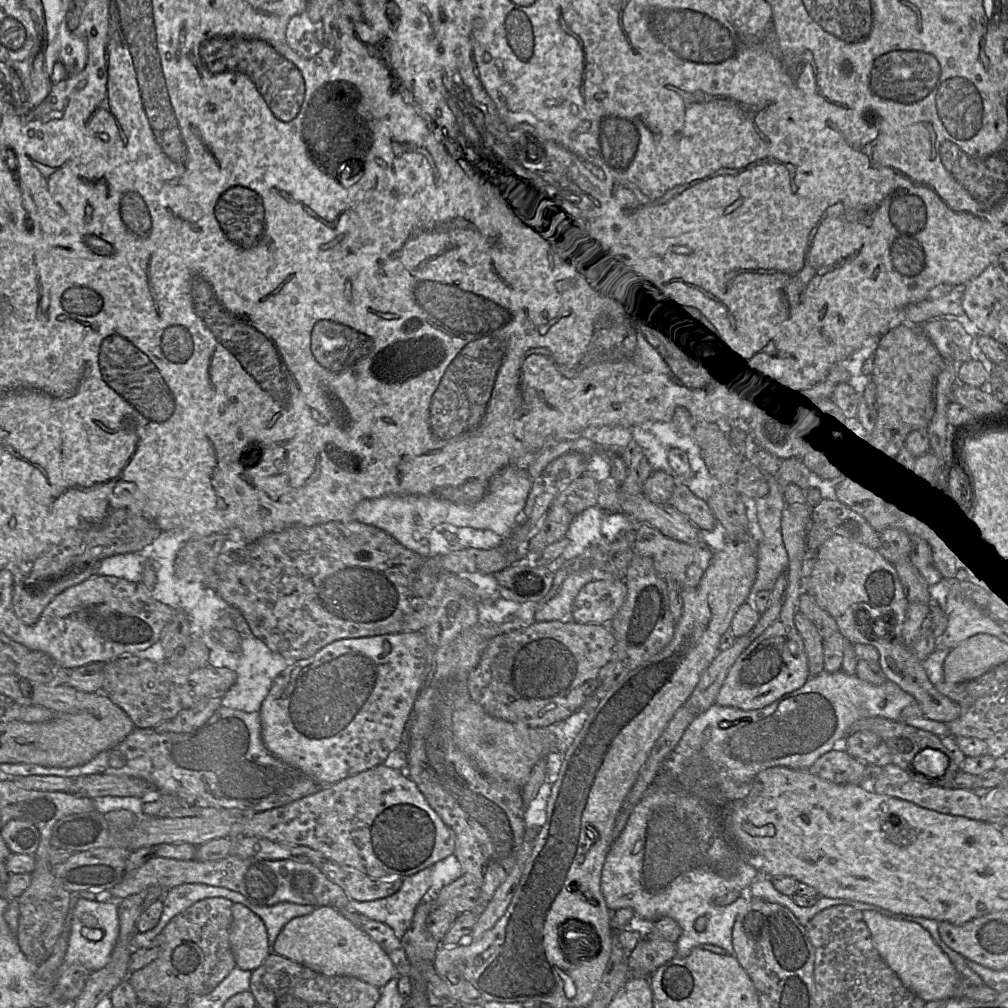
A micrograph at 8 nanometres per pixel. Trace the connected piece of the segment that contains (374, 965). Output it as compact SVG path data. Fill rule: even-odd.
M332 906L315 907L311 913L289 921L275 939L271 952L296 962L316 973L325 976L355 977L378 989L383 988L391 978L398 976L393 963L380 945Z

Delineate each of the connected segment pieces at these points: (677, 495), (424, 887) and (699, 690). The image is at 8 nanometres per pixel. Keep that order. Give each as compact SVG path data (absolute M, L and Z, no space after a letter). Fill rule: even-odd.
M676 484L669 504L686 515L699 529L710 531L717 524L717 519L708 503L695 496L684 484Z
M427 867L403 877L401 888L396 893L372 901L350 899L345 909L386 924L400 940L411 925L416 905L427 898L431 877L432 869Z
M749 634L735 639L734 646L720 651L707 669L702 673L696 687L683 705L695 716L708 710L715 703L719 690L725 681L729 669L750 645Z

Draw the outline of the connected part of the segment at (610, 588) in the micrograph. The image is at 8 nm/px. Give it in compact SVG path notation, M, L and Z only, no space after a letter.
M598 578L583 586L572 606L573 621L579 624L610 625L627 596L625 580Z

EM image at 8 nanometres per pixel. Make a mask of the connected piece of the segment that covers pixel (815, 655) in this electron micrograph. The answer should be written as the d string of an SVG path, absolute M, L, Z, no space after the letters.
M802 613L794 617L794 623L802 638L807 655L810 677L817 676L824 670L823 638L815 625Z

